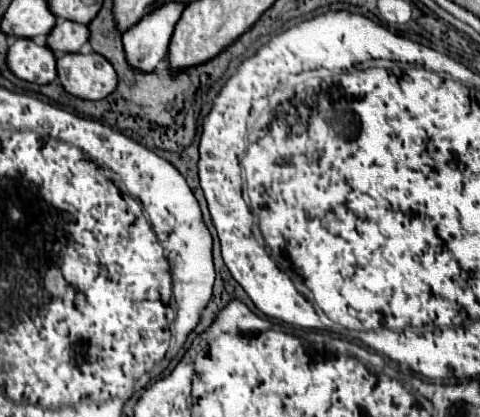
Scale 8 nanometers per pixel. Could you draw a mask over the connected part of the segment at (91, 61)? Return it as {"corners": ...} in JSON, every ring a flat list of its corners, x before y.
{"corners":[[66,53,58,59,58,79,66,93,98,101,116,89,114,67,98,53]]}

